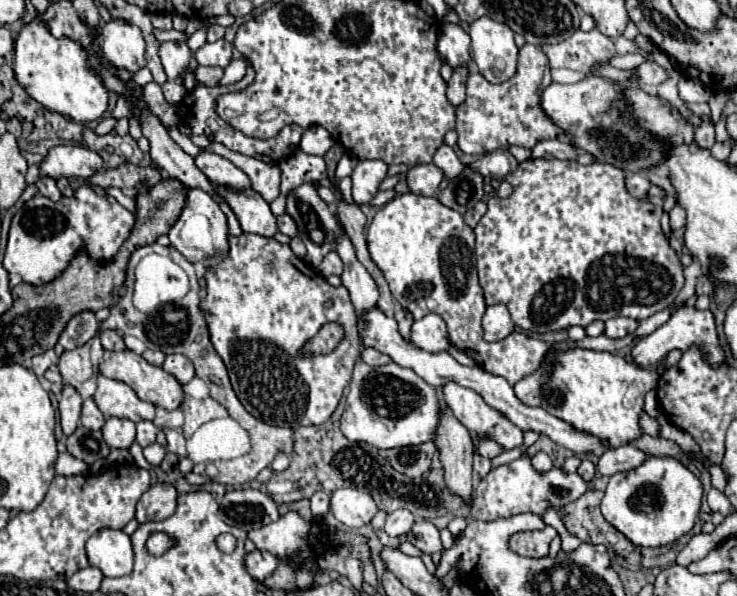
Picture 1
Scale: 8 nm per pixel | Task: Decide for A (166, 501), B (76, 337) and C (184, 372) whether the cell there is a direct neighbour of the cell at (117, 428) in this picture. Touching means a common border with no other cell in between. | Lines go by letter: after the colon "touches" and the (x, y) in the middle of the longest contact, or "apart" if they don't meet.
A: apart
B: apart
C: apart

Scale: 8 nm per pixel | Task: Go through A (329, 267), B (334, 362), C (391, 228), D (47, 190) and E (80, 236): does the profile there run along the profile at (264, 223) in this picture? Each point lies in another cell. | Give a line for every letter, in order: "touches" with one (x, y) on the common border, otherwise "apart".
A: apart
B: touches (258, 234)
C: apart
D: apart
E: apart

